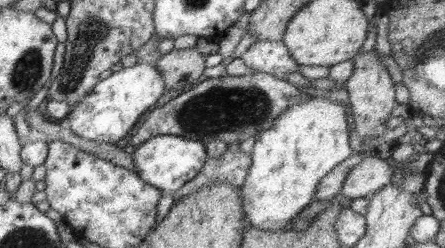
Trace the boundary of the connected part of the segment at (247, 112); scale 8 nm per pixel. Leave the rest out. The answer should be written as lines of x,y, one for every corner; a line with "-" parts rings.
262,72
243,77
226,75
218,79
206,79
170,103
150,111
126,142
138,146
156,135
176,135
203,142
218,140
227,145
235,141
241,143
262,131
270,130
274,119
290,105
309,99
312,97
301,92
293,83

